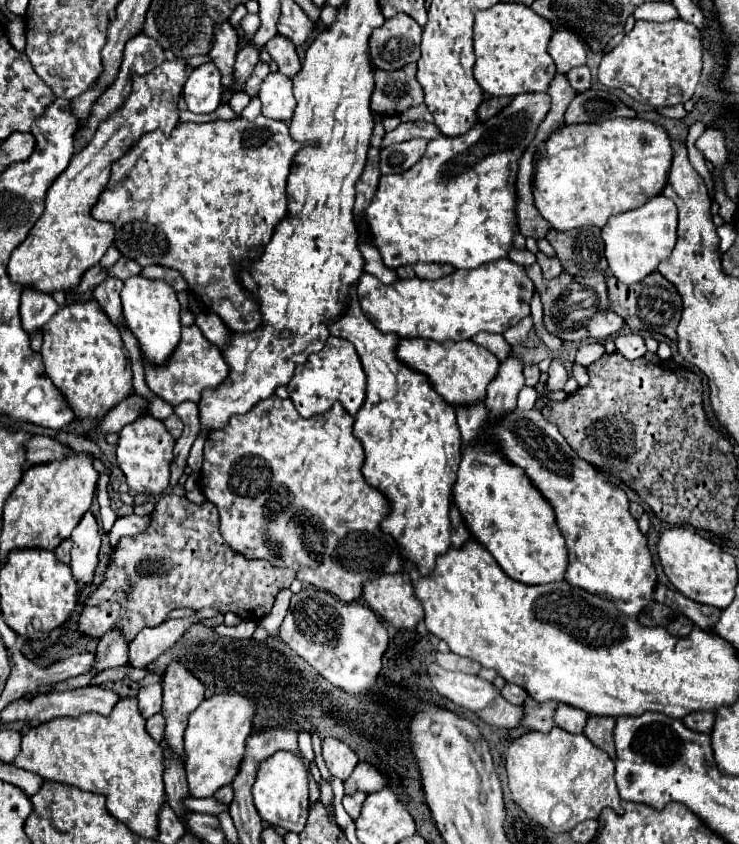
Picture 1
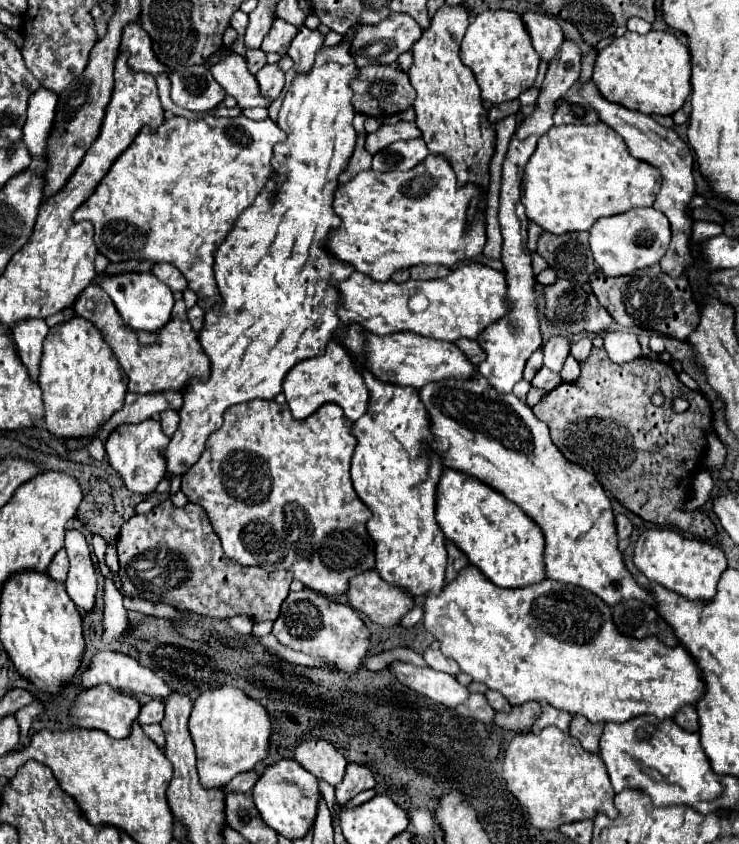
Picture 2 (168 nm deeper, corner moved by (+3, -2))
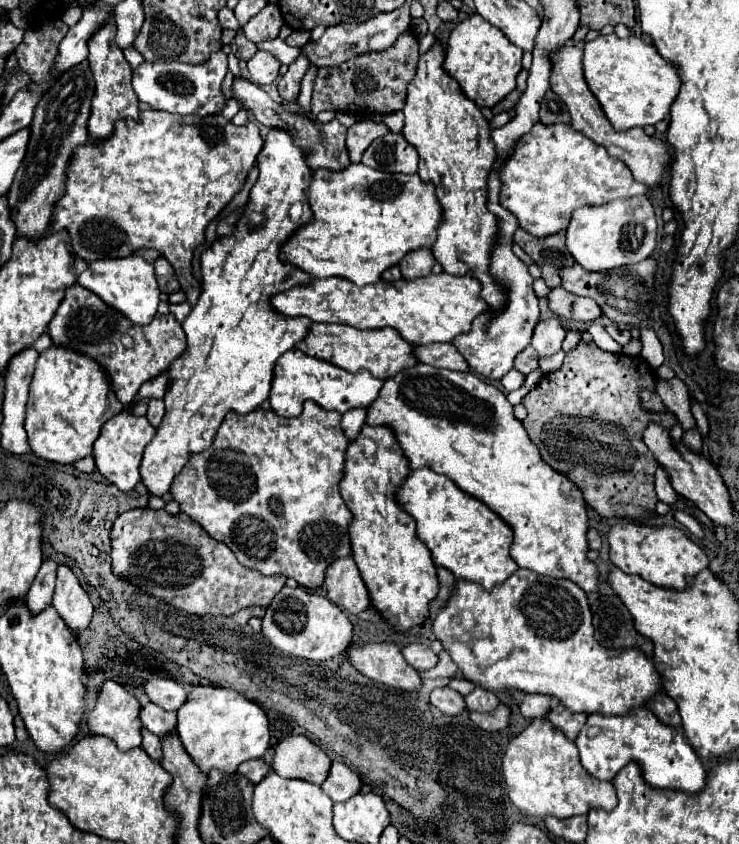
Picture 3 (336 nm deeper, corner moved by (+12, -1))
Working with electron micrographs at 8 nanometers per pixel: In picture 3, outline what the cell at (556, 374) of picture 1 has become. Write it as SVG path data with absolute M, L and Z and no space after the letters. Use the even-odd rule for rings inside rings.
M549 318L549 320L541 320L535 326L531 346L539 352L539 356L549 356L549 354L555 354L557 350L561 350L563 338L565 338L565 328L563 328L561 320Z

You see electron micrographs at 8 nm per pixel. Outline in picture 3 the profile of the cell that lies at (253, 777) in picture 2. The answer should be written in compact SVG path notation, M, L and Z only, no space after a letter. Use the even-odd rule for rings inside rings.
M255 758L255 760L243 762L237 772L239 772L239 774L245 774L253 784L259 784L259 782L265 778L265 774L267 774L269 770L271 770L271 766L265 764L263 758Z

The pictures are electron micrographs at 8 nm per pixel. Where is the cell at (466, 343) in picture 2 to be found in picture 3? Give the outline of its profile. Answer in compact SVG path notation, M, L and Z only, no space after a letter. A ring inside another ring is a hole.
M437 344L437 346L417 346L413 348L413 356L429 366L435 368L447 368L447 370L457 370L465 372L469 370L469 364L465 358L457 352L453 344Z

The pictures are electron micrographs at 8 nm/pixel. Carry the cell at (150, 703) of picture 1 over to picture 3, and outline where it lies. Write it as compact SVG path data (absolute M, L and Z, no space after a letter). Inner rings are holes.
M149 702L141 710L141 722L155 736L165 738L165 736L169 736L177 728L177 714L175 712L163 712L159 706L153 706Z

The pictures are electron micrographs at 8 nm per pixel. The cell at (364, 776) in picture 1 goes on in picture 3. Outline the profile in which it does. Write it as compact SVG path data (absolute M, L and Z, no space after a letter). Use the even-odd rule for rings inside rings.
M333 762L327 780L321 784L323 792L333 802L345 802L361 790L361 776L343 762Z

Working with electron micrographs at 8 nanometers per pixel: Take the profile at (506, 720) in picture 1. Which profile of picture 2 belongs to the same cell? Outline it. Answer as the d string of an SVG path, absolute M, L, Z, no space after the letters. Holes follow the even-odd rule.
M472 693L470 699L462 703L462 707L458 707L456 711L464 717L472 717L482 723L494 723L494 715L496 715L496 711L490 707L488 699L482 693Z

